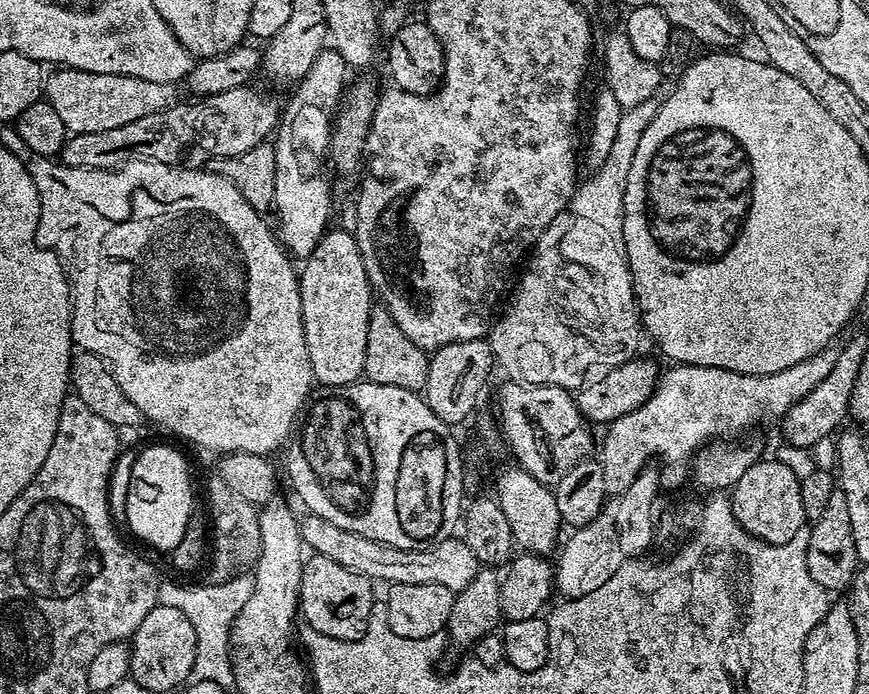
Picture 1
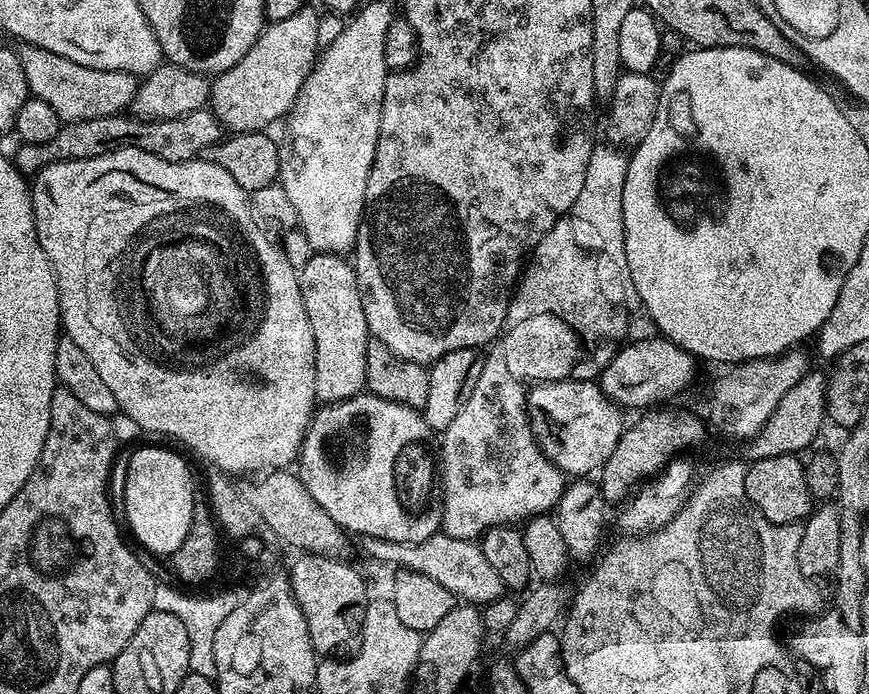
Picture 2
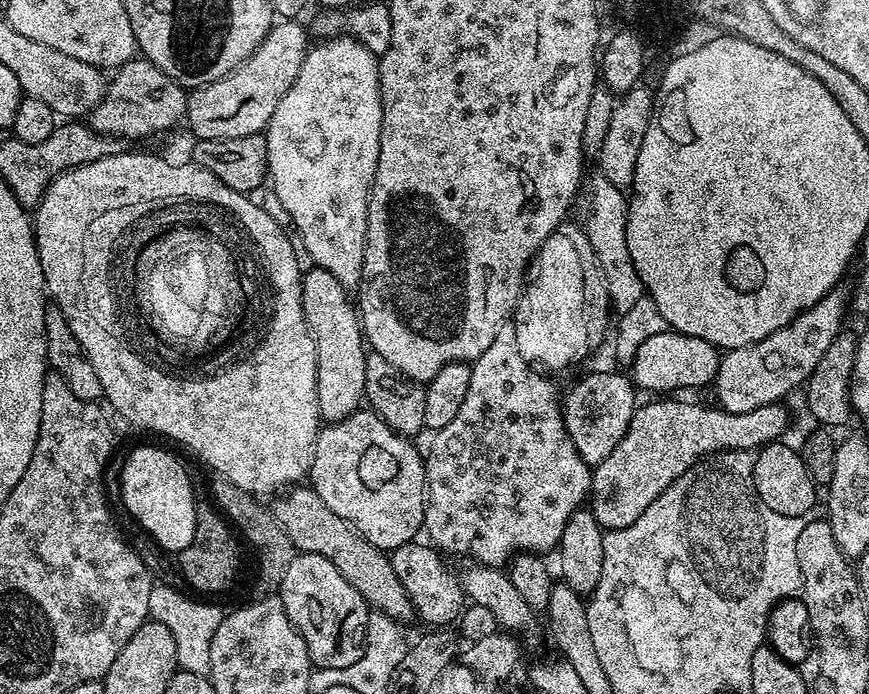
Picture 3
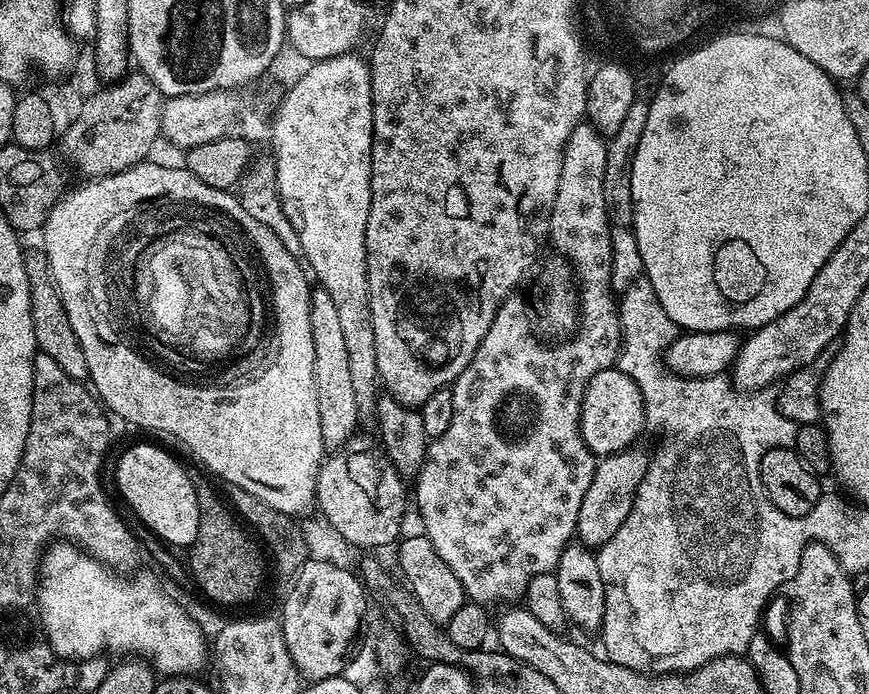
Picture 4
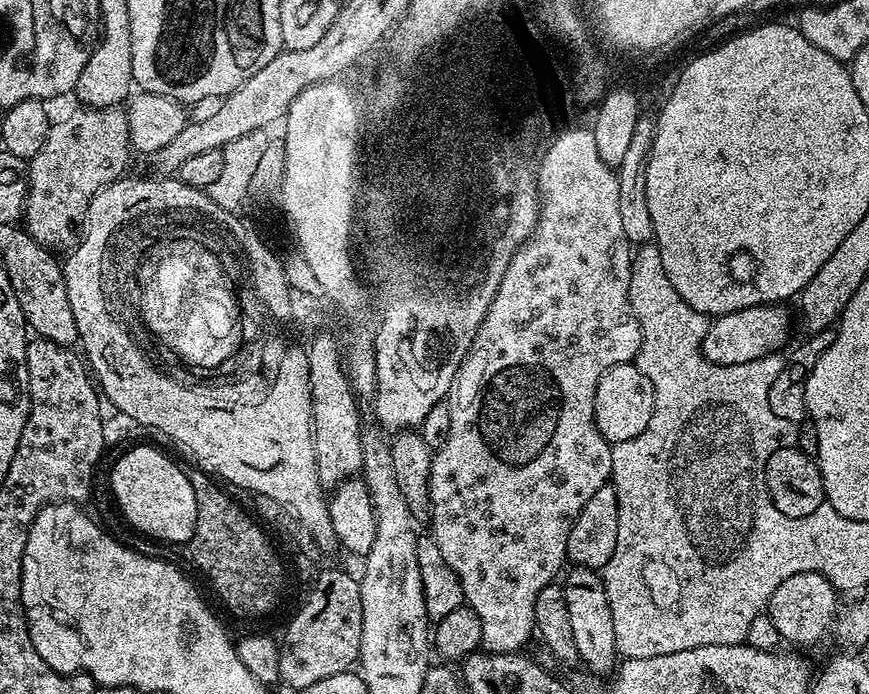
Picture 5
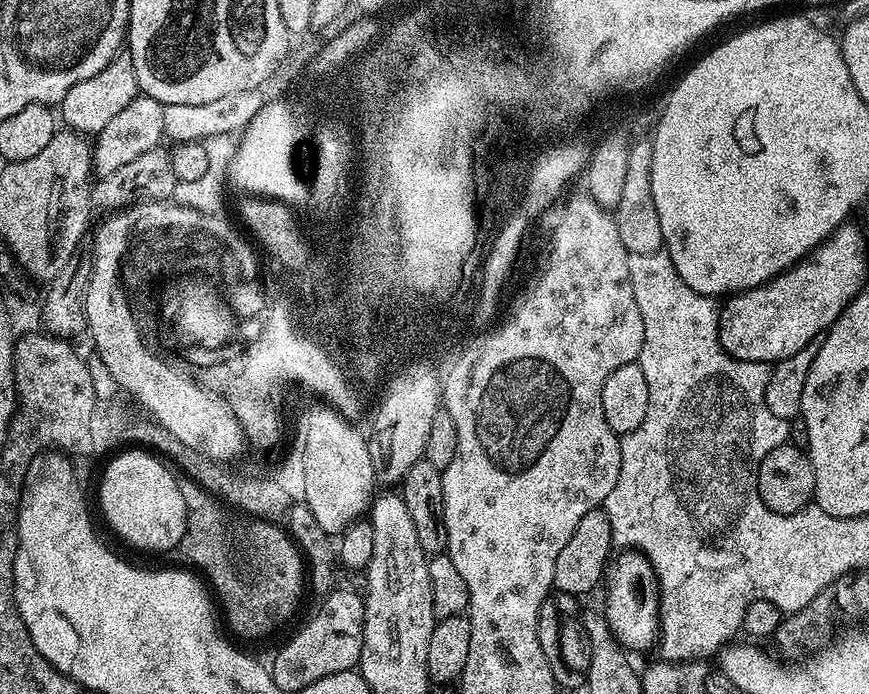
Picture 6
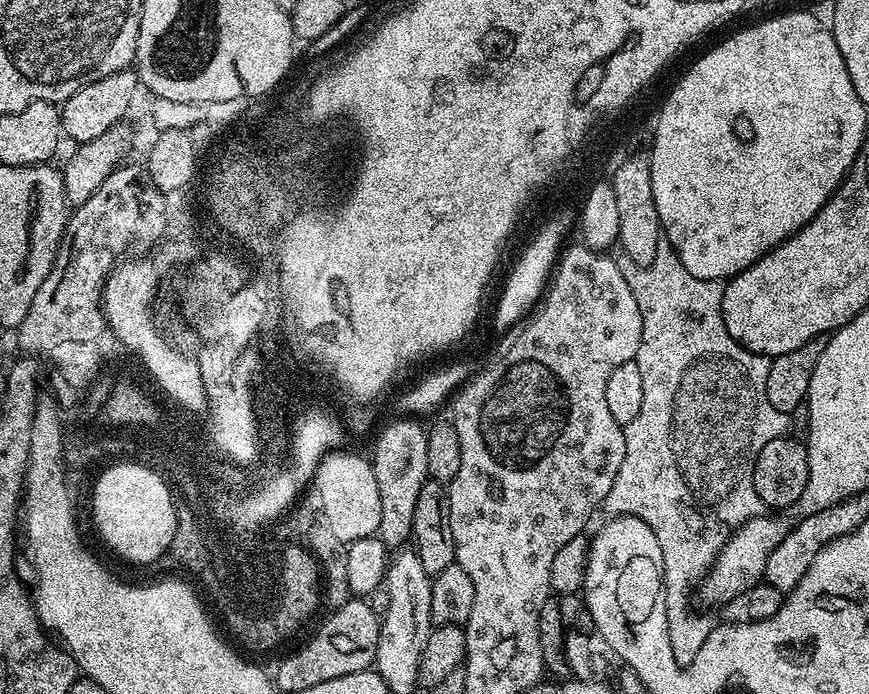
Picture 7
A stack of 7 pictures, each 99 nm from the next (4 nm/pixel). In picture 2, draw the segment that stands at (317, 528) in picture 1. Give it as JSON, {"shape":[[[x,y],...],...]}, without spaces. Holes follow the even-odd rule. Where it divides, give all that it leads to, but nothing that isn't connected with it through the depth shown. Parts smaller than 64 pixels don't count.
{"shape":[[[441,530],[426,538],[426,542],[407,544],[365,536],[359,543],[361,550],[370,559],[377,560],[380,564],[397,564],[395,567],[405,572],[426,574],[426,578],[434,578],[434,582],[446,586],[446,590],[450,590],[450,594],[456,597],[457,601],[483,606],[505,595],[502,578],[498,578],[494,566],[490,566],[486,554],[482,554],[476,540],[450,538],[450,534]]]}

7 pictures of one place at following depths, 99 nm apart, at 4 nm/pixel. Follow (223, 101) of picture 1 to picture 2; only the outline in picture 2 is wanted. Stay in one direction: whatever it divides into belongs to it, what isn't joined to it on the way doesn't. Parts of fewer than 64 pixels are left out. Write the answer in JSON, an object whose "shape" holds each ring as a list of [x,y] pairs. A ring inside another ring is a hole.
{"shape":[[[207,107],[169,120],[142,120],[128,114],[121,114],[65,123],[50,142],[20,144],[18,148],[20,153],[14,156],[14,163],[18,171],[35,174],[41,172],[48,164],[53,164],[55,160],[98,158],[102,154],[110,154],[114,150],[123,148],[146,150],[166,162],[186,162],[207,153],[208,149],[220,143],[221,139],[222,125]]]}

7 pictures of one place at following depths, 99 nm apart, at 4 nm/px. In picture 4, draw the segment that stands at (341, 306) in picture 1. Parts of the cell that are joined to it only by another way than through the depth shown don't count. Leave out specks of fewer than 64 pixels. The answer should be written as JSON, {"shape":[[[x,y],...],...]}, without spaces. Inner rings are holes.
{"shape":[[[317,287],[310,302],[310,334],[314,334],[314,382],[318,390],[318,422],[322,422],[322,438],[328,450],[340,450],[360,424],[358,398],[354,398],[354,381],[350,379],[350,354],[342,334],[342,325],[334,298],[325,288]]]}

